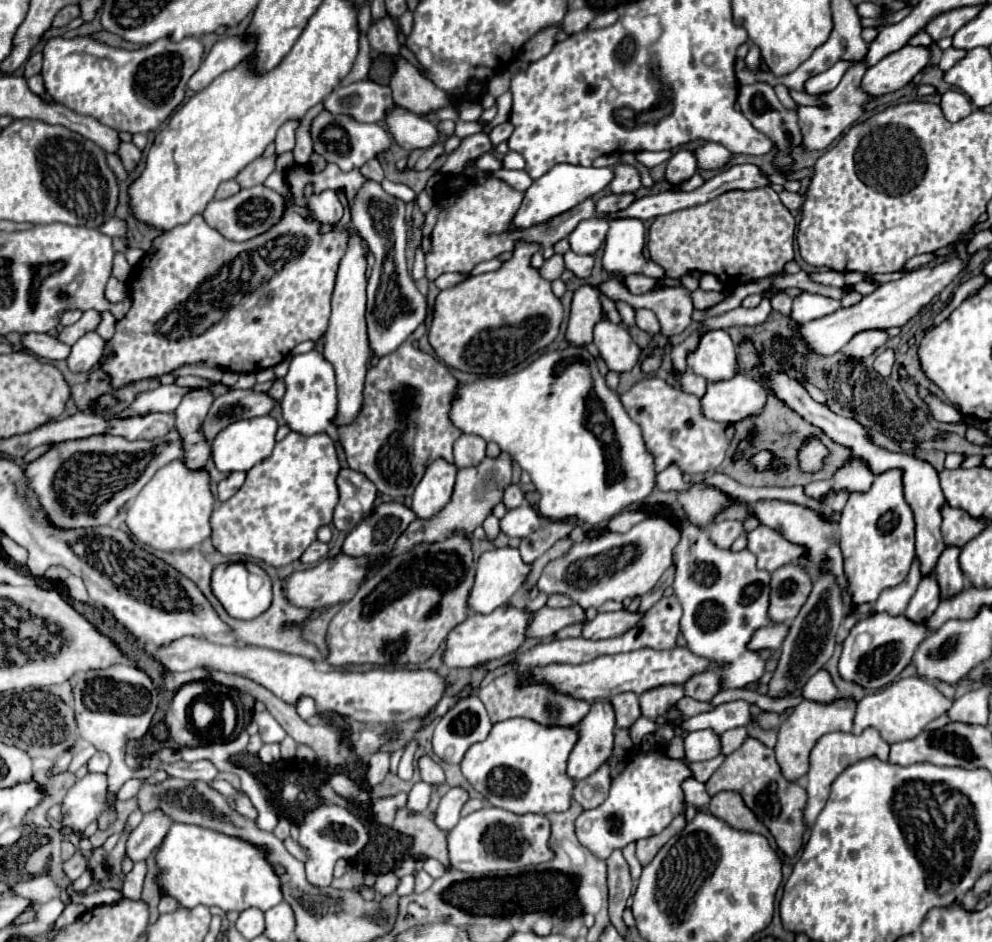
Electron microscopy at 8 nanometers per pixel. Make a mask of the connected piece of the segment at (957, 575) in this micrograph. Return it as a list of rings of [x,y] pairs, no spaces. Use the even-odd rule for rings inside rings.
[[[946,547],[936,565],[936,581],[940,583],[940,599],[952,599],[960,591],[966,589],[964,573],[958,565],[960,549]]]

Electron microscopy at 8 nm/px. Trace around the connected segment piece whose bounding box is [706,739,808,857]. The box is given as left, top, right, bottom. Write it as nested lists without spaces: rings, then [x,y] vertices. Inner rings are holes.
[[[746,739],[738,751],[726,755],[724,763],[706,783],[706,791],[710,797],[720,791],[736,791],[744,799],[744,805],[768,827],[768,831],[776,839],[778,849],[786,857],[794,857],[800,851],[802,835],[806,829],[802,815],[804,815],[804,805],[808,795],[804,787],[800,787],[798,783],[790,783],[782,777],[774,751],[762,745],[760,741]]]

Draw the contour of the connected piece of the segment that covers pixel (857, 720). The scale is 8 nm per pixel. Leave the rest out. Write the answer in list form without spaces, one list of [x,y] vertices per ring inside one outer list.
[[[908,677],[900,679],[892,685],[888,685],[884,691],[866,695],[858,705],[856,705],[856,715],[854,715],[854,735],[860,735],[860,731],[874,727],[880,731],[880,737],[886,743],[898,743],[906,739],[914,739],[922,729],[942,713],[946,713],[952,705],[952,699],[946,699],[932,683],[920,677]]]

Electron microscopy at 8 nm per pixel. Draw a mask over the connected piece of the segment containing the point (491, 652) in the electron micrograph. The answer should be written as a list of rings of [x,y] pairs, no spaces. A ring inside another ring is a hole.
[[[498,607],[496,611],[492,611],[488,615],[470,613],[464,623],[456,625],[448,633],[442,663],[446,667],[462,669],[462,667],[476,667],[476,665],[488,663],[492,659],[502,659],[502,657],[514,653],[526,641],[528,617],[530,617],[530,613],[526,613],[522,607]]]

